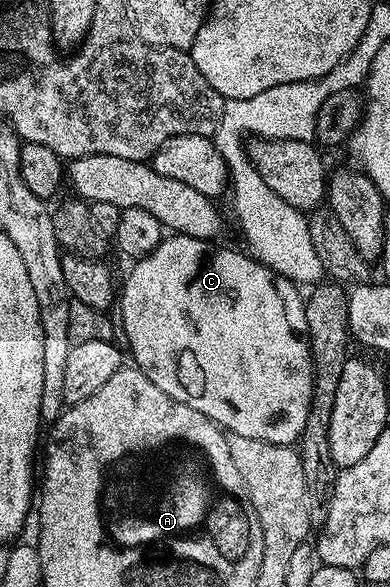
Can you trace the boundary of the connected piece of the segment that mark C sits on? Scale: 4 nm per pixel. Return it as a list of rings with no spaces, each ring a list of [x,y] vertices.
[[[172,233],[161,239],[150,254],[143,255],[131,264],[133,267],[129,269],[124,283],[122,279],[122,294],[118,299],[120,319],[124,322],[124,335],[128,338],[129,349],[132,350],[131,362],[139,367],[143,375],[150,377],[150,381],[154,381],[154,385],[158,385],[162,393],[174,397],[174,401],[182,401],[182,405],[190,405],[190,409],[198,409],[198,413],[202,413],[228,435],[252,437],[258,441],[266,441],[270,445],[283,447],[295,444],[306,425],[306,413],[310,411],[312,400],[312,350],[308,347],[305,300],[296,299],[292,307],[287,307],[284,304],[283,293],[276,288],[277,276],[270,268],[243,250],[231,251],[228,247],[216,246],[220,245],[207,239],[195,239],[189,235]]]

